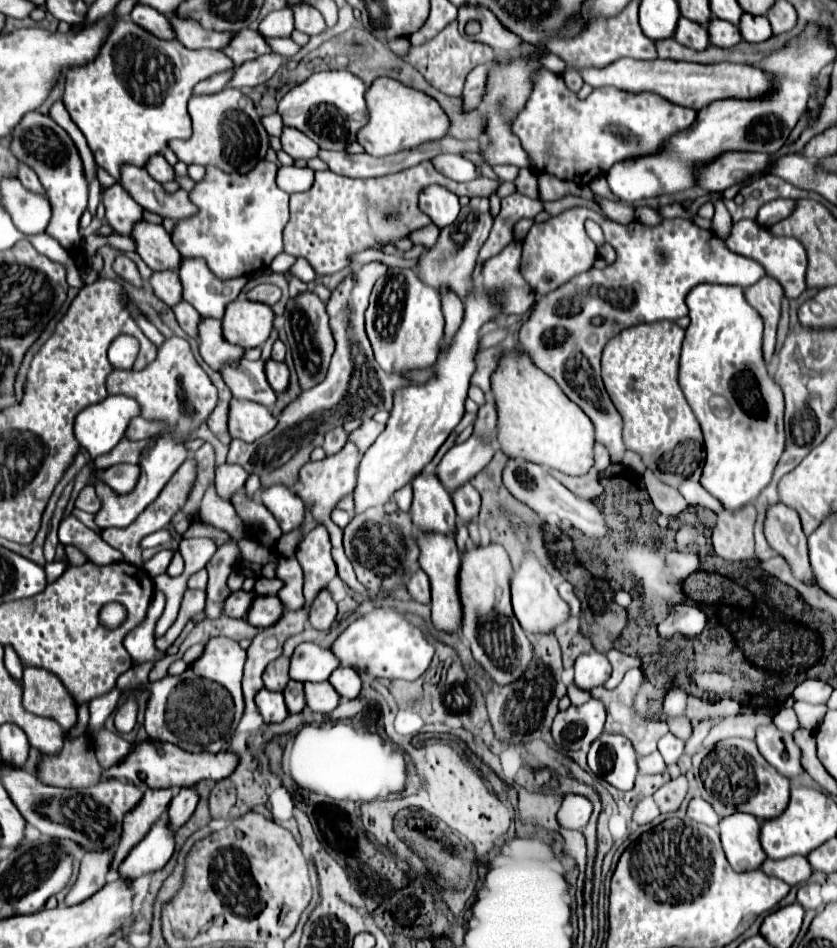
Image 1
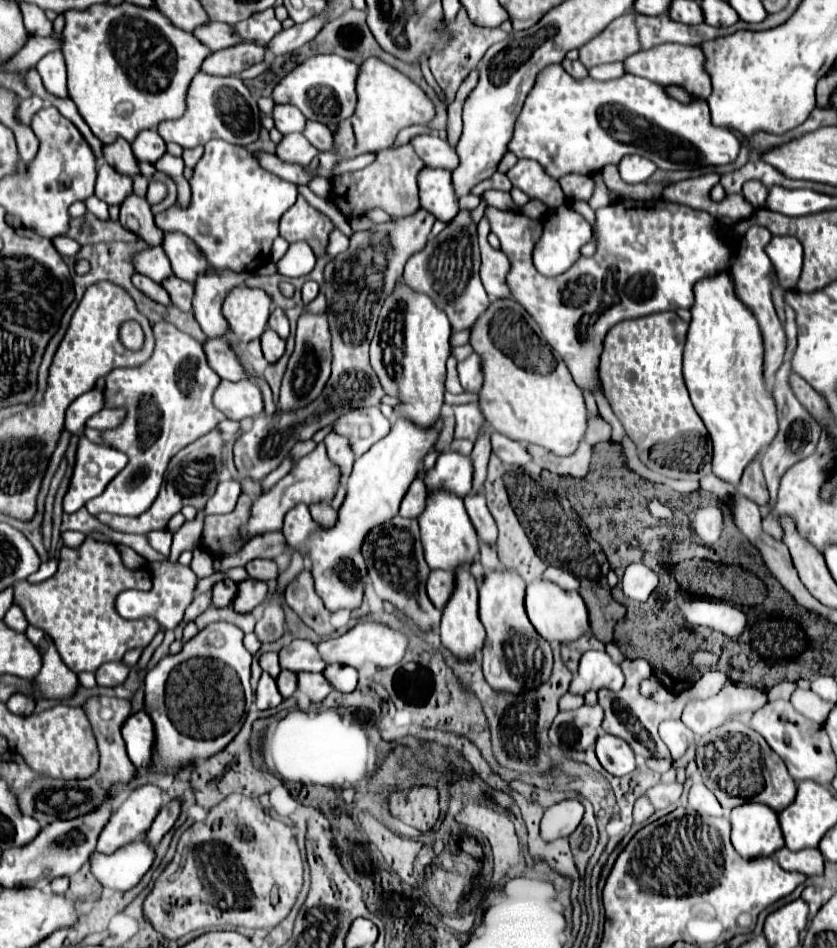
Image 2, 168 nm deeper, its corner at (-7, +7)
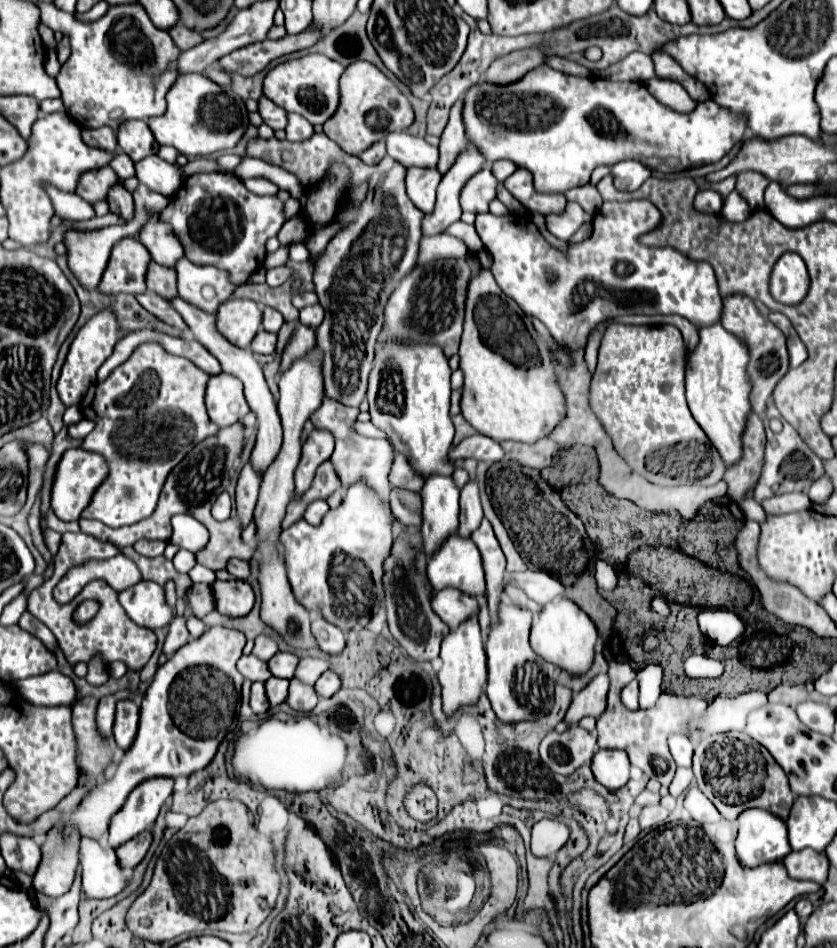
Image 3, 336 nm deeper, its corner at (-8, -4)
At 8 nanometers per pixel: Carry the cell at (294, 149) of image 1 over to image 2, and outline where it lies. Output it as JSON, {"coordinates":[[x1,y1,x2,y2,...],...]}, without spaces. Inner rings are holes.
{"coordinates":[[275,103,273,113,271,113,275,127,285,135,285,133,301,133,301,125,305,125,305,117,303,113,293,107,293,105,279,105]]}

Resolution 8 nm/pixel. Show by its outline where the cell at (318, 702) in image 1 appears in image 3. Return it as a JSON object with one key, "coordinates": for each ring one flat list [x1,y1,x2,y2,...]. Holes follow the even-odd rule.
{"coordinates":[[292,678,290,680,290,694,288,694,286,702,296,712,312,712,314,706,318,704,318,694,314,692,314,686,302,684,300,680]]}

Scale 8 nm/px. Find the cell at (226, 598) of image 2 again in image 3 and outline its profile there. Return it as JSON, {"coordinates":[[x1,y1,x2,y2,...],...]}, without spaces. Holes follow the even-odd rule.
{"coordinates":[[194,584,194,586,188,590,188,604,190,604,190,608,192,608,192,612,194,612,196,618,204,618,204,616,210,614,212,610,216,610,212,586]]}

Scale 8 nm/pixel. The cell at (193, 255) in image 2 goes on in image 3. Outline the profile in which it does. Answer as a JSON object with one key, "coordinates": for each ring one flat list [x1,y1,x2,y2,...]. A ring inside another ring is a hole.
{"coordinates":[[154,214,150,218,150,224,144,226,144,230,140,234,140,242,148,248,152,258,166,268,174,268,176,260,184,258,182,244,174,236,170,224,158,222,158,214]]}

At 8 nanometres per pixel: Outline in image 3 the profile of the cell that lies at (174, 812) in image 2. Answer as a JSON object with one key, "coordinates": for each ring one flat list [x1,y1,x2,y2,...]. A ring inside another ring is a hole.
{"coordinates":[[142,832,138,834,136,838,132,838,130,842,122,844,116,854,118,854,118,860,120,860,120,866,126,870,126,872,132,872,140,862,142,858,146,856,148,848,152,844,152,832]]}

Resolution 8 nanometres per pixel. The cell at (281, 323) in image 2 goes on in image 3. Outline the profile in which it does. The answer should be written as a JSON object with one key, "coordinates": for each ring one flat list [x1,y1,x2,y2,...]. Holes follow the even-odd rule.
{"coordinates":[[264,308,264,322,262,322,262,326,264,326,266,332,278,334,278,330,282,328,282,324,284,324,284,318,282,318,282,314,278,310]]}

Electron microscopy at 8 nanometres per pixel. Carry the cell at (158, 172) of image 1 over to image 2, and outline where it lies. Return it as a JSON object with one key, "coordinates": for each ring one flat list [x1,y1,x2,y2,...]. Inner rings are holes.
{"coordinates":[[145,129,145,131,137,133,137,137,131,143,131,149,133,149,133,155,137,157,137,161,153,163,165,153,165,141,161,139,161,135,157,131]]}

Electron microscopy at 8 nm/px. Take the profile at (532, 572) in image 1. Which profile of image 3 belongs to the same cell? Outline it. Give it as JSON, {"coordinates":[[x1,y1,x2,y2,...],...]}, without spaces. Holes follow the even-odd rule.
{"coordinates":[[560,596,552,602,548,602,536,620,532,622,530,632,530,644,538,656,544,660,560,666,562,670,568,670,570,674,584,674,588,672,592,660,594,660,594,646,598,640,598,632,594,622,588,618,588,614,574,604,572,600]]}

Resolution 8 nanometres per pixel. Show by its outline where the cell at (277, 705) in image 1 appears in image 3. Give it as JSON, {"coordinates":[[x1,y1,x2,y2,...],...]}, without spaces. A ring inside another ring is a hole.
{"coordinates":[[254,682,252,684,252,694,250,694,250,708,254,710,254,714,264,714,270,710,270,702,266,700,266,690,262,682]]}

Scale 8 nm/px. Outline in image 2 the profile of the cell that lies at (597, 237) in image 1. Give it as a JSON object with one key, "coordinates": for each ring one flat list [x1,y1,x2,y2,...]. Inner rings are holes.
{"coordinates":[[601,171,593,175,593,181,595,181,595,191,593,191,591,199,589,199,591,209,599,209,599,207,609,205,609,189,607,189,607,187,605,187,605,183,603,183]]}

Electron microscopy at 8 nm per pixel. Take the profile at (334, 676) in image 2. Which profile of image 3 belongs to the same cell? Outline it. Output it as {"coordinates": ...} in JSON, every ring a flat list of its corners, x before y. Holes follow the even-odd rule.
{"coordinates":[[324,672,320,678,318,678,318,682,316,682,316,692,318,692,318,696,324,696,324,698,330,698,330,696,334,696,338,690,340,690,340,676,338,674,334,674,334,672]]}

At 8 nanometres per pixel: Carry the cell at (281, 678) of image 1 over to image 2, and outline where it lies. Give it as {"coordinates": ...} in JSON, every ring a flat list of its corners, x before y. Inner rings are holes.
{"coordinates":[[265,651,259,655,259,665,263,671,267,671,271,677,277,677,277,673,281,671,279,667,279,661,277,661,277,653,273,651]]}

